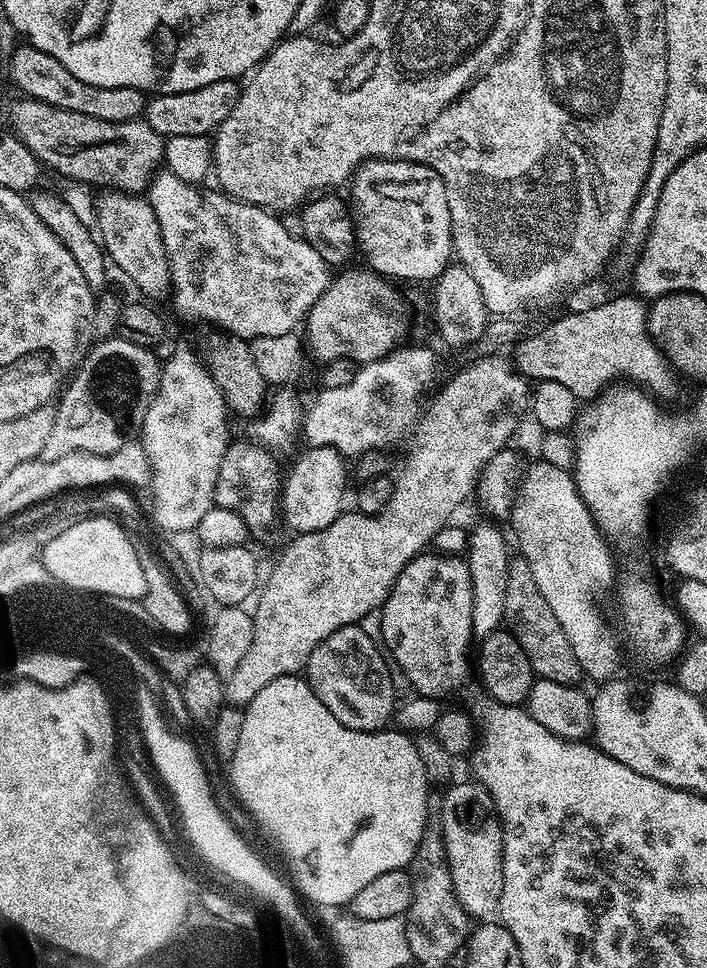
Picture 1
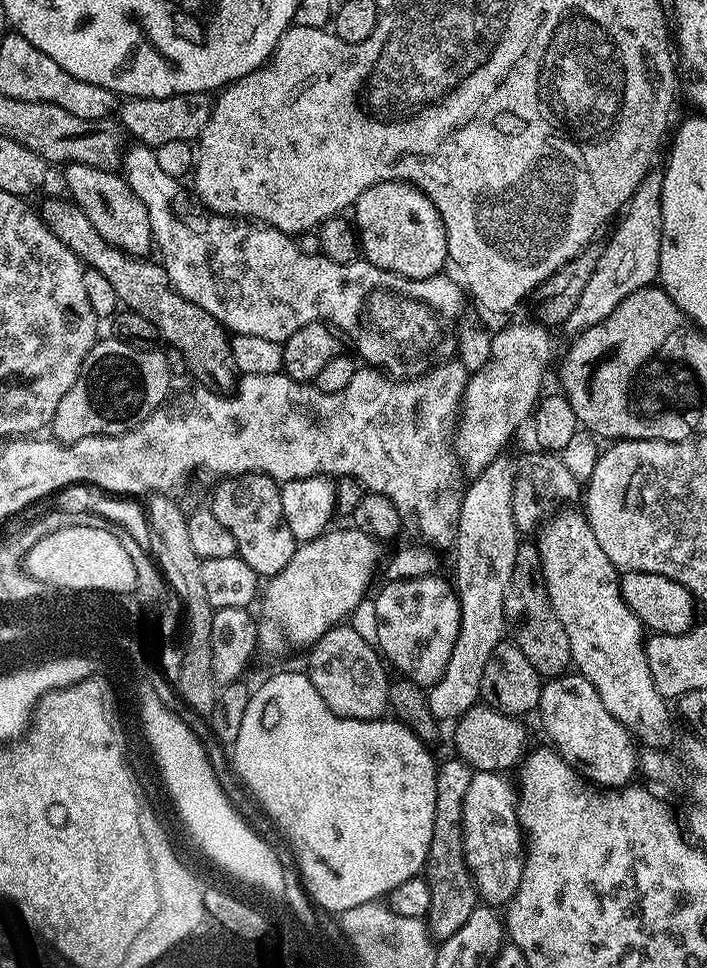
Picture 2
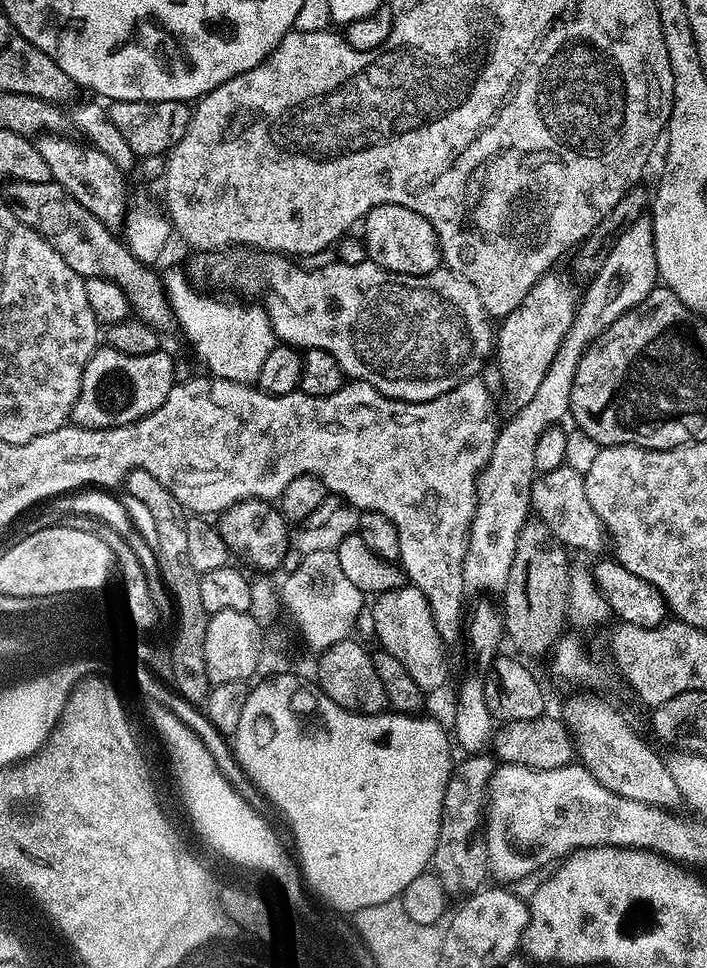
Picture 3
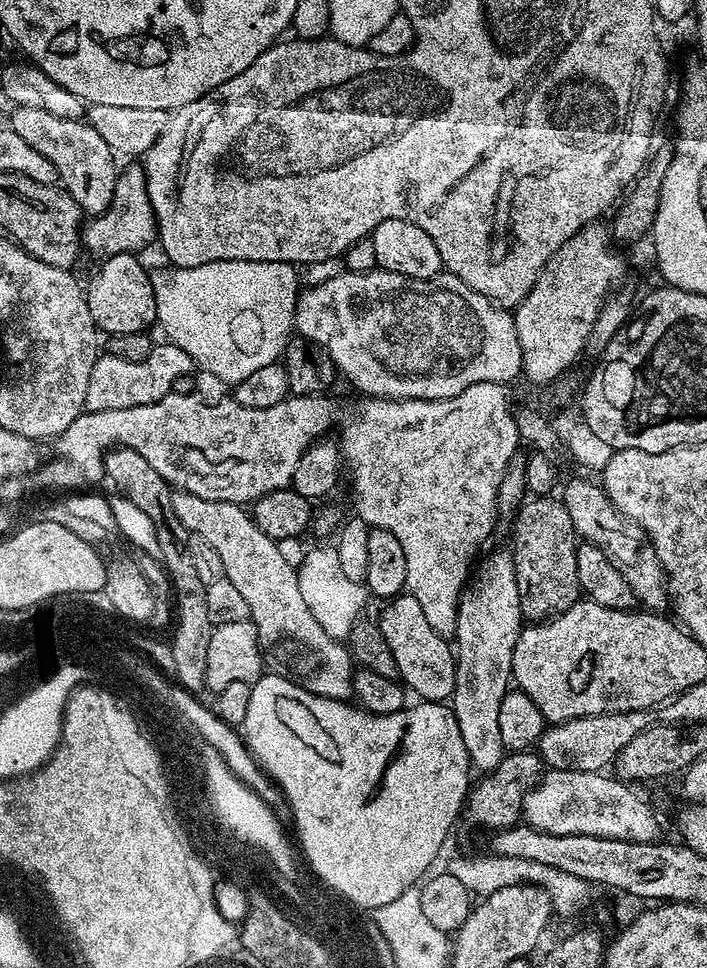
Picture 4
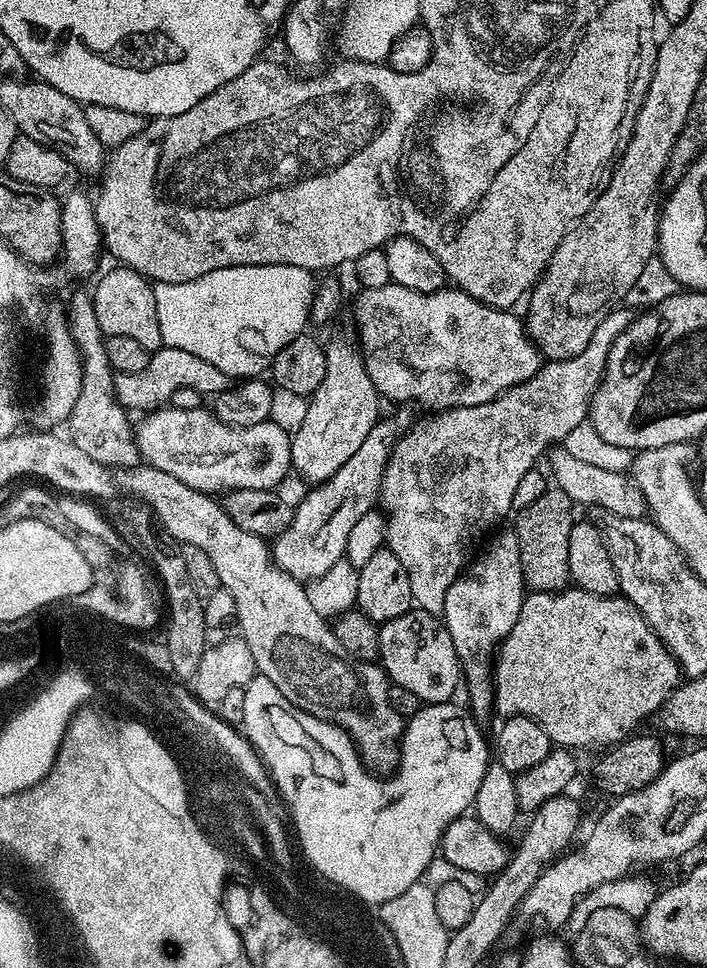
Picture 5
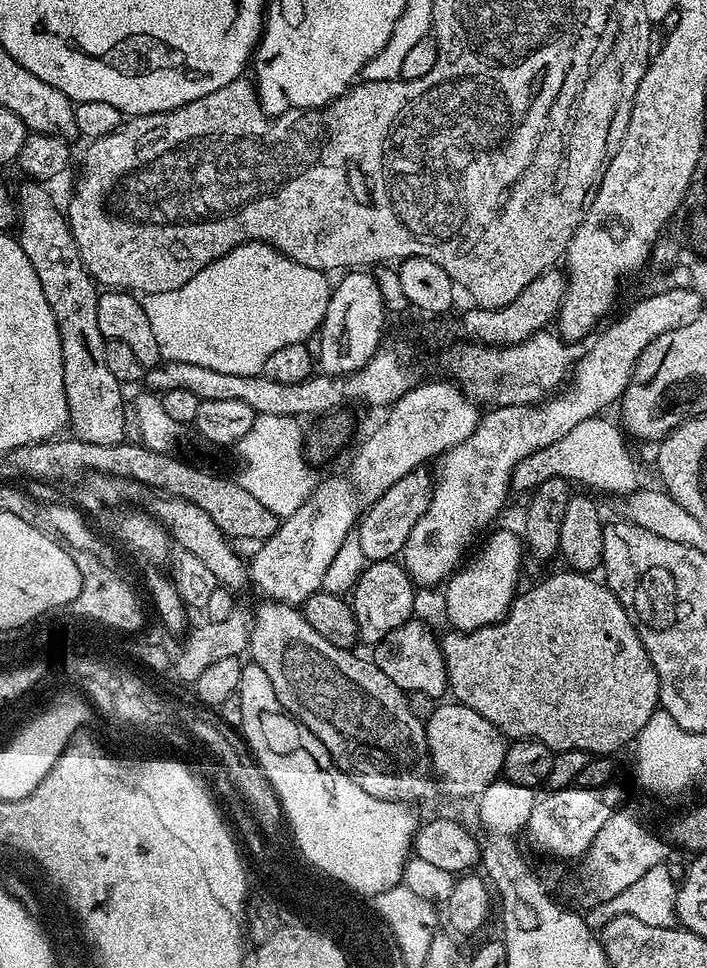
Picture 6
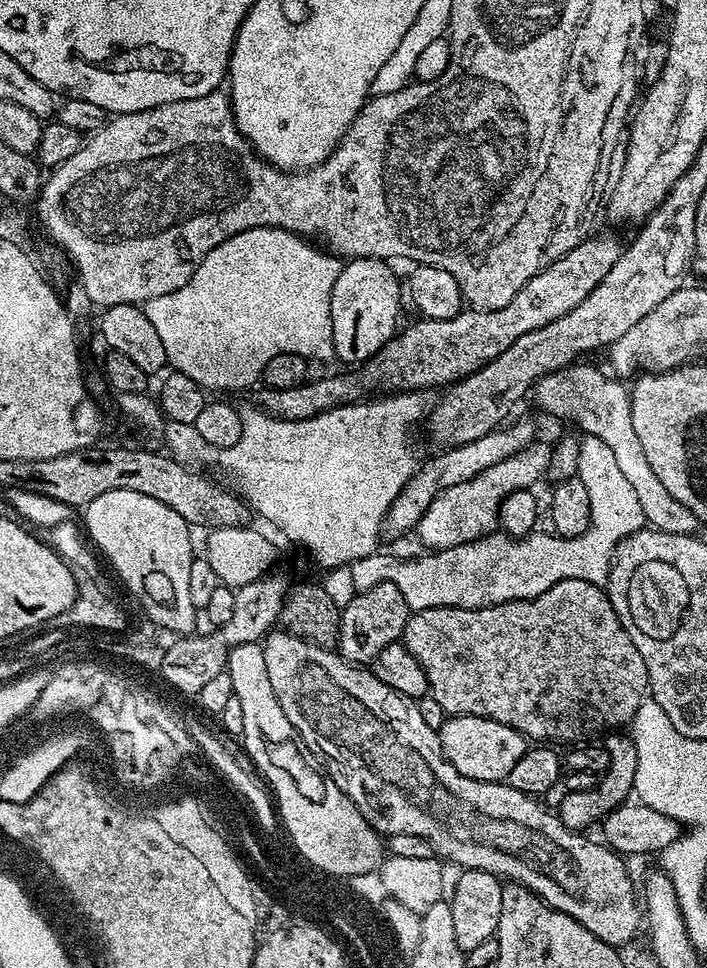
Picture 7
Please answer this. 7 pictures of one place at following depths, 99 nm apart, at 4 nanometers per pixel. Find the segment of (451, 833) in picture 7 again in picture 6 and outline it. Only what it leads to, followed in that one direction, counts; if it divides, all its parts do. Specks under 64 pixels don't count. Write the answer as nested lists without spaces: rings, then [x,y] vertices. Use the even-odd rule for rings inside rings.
[[[264,602],[260,609],[255,609],[252,618],[252,633],[248,639],[248,652],[251,663],[262,666],[262,670],[269,676],[270,686],[274,686],[274,694],[284,711],[289,716],[295,716],[301,724],[312,731],[314,738],[318,738],[318,742],[322,742],[326,746],[326,750],[332,755],[336,765],[354,782],[358,782],[358,786],[362,786],[362,790],[366,790],[366,794],[374,794],[374,798],[382,798],[383,800],[413,802],[412,800],[418,799],[427,790],[430,761],[428,758],[428,739],[424,733],[425,721],[416,717],[414,710],[410,710],[406,693],[398,686],[394,686],[394,682],[390,682],[390,678],[386,678],[386,674],[382,674],[382,670],[378,670],[378,666],[372,663],[371,659],[364,657],[363,660],[362,657],[355,656],[357,654],[355,651],[330,646],[330,642],[326,642],[326,638],[322,638],[322,634],[318,634],[314,630],[314,626],[310,626],[310,622],[306,622],[304,613],[299,607],[275,602]]]

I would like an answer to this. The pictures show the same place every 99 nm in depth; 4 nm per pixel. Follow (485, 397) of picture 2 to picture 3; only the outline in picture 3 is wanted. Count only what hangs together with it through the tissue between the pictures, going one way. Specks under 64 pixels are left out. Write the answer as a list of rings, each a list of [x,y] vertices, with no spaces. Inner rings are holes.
[[[553,270],[544,273],[534,282],[520,305],[499,321],[494,336],[494,360],[502,372],[504,396],[512,406],[525,404],[534,398],[542,378],[546,378],[546,370],[550,370],[550,362],[554,362],[554,354],[558,354],[558,348],[576,317],[582,292],[579,287],[576,289],[577,281],[565,272]]]

